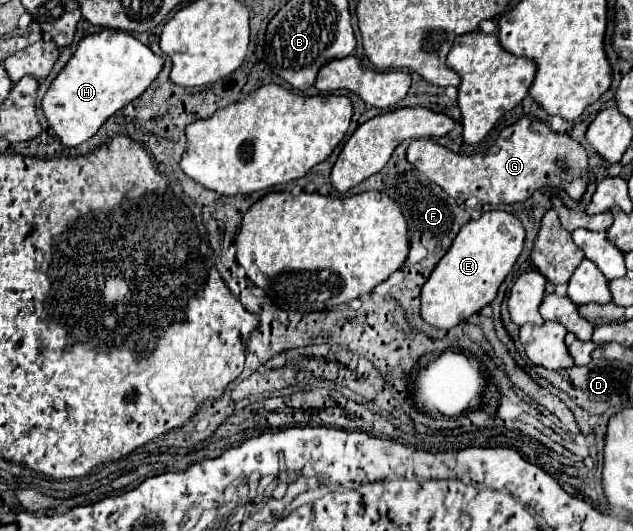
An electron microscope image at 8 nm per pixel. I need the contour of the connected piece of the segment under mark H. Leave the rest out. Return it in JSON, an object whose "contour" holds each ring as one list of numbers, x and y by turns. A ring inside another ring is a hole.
{"contour":[[102,29,98,33,86,35,80,39,70,61,50,83,42,99,44,117,60,137,62,145,78,147,80,143,88,141,110,115,144,93,160,73,162,65,164,59,154,55,130,33]]}

